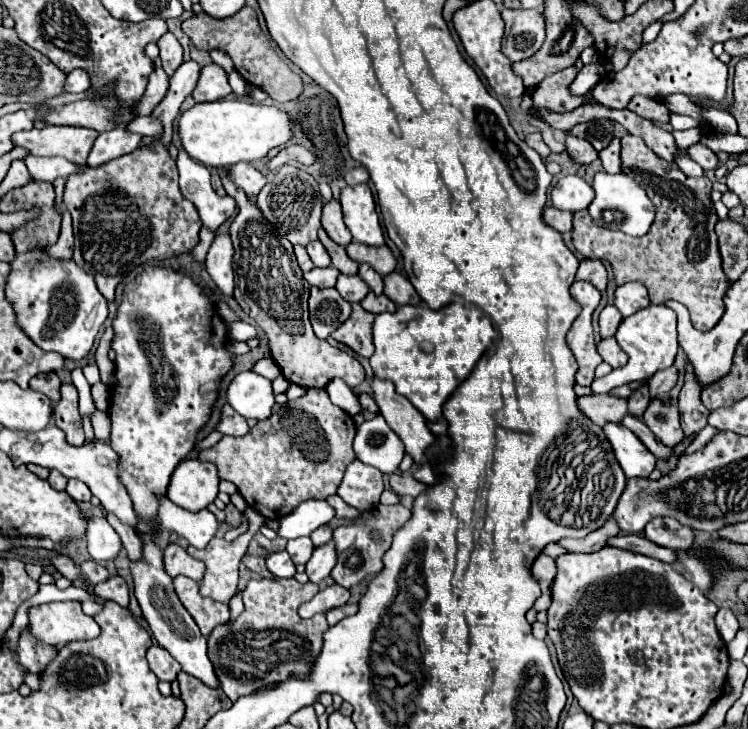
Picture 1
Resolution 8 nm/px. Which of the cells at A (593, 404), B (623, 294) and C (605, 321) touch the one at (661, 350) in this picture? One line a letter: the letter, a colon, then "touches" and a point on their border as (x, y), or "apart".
A: touches (601, 393)
B: touches (638, 310)
C: touches (617, 327)

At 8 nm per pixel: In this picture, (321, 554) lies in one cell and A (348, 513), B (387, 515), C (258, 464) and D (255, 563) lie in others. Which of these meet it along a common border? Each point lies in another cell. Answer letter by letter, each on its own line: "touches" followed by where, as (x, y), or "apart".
A: apart
B: touches (336, 555)
C: apart
D: apart

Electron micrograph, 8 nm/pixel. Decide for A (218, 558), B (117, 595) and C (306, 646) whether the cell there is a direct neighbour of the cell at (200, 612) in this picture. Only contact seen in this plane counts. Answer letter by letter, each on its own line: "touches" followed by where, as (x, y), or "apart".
A: touches (210, 597)
B: apart
C: touches (215, 627)

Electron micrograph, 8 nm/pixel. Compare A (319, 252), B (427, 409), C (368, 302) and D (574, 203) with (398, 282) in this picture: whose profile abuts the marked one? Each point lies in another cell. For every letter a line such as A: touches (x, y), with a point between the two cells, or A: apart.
A: apart
B: touches (409, 304)
C: touches (390, 299)
D: apart

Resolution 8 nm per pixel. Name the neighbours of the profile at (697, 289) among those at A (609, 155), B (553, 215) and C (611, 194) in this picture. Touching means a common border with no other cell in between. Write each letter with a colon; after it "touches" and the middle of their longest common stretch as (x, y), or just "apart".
A: touches (620, 155)
B: touches (572, 222)
C: touches (622, 230)

